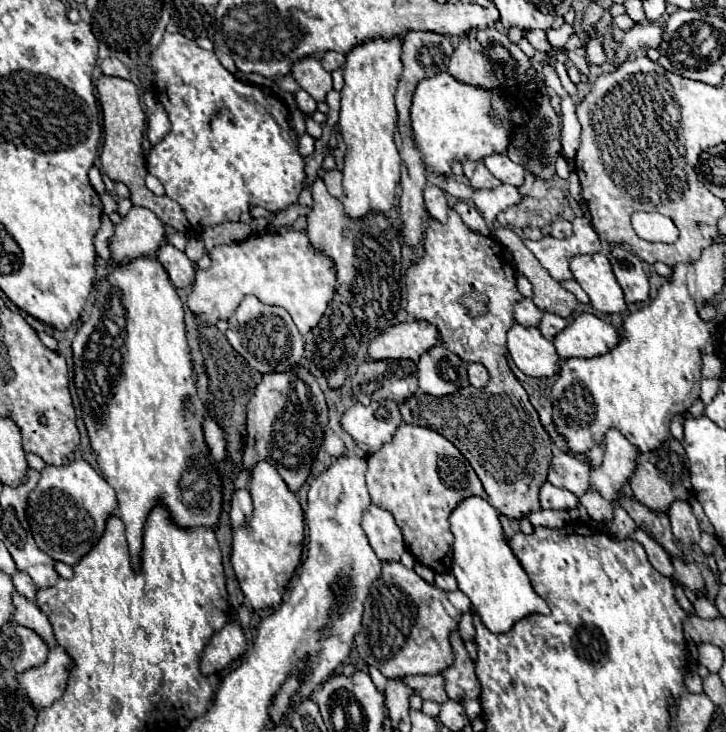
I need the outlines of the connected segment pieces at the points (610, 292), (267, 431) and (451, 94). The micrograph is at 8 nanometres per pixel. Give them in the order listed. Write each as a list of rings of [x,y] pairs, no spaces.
[[[578,255],[570,263],[574,279],[588,293],[590,303],[600,313],[622,313],[626,311],[626,301],[622,287],[618,285],[612,265],[606,255]]]
[[[294,367],[286,373],[264,375],[248,401],[242,469],[252,471],[258,461],[266,461],[280,473],[288,489],[296,493],[310,477],[310,469],[320,449],[326,425],[328,407],[324,393],[310,371],[304,367]]]
[[[448,73],[422,79],[410,107],[410,127],[416,147],[422,153],[426,169],[440,175],[450,173],[454,161],[464,161],[468,157],[480,161],[486,155],[504,153],[512,131],[510,119],[514,119],[514,125],[520,125],[528,121],[528,111],[516,107],[512,99],[500,95],[500,91],[486,91],[460,83]]]

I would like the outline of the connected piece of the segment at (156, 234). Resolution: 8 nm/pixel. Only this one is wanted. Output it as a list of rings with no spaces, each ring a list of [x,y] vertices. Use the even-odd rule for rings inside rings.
[[[132,207],[132,211],[116,225],[116,235],[112,237],[112,253],[116,261],[136,259],[142,255],[156,255],[166,231],[162,221],[144,207]]]

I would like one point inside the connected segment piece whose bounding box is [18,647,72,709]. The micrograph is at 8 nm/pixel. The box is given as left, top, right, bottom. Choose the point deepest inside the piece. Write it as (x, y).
(42, 685)

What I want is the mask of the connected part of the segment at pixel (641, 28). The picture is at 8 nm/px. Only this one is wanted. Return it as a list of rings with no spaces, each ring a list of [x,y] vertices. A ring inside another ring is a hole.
[[[636,23],[620,41],[616,49],[616,61],[622,63],[628,59],[630,51],[636,51],[640,47],[658,47],[662,41],[662,27],[656,23]]]

